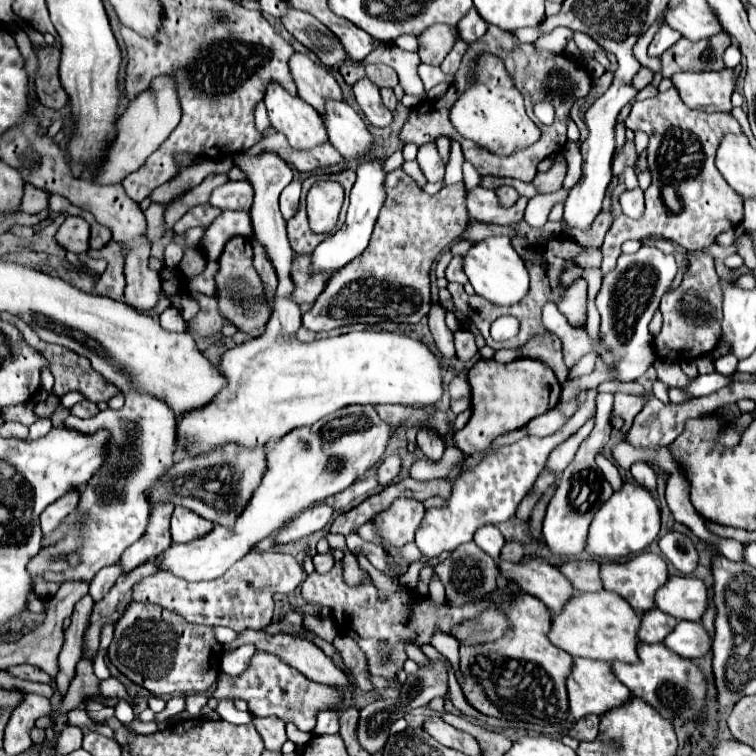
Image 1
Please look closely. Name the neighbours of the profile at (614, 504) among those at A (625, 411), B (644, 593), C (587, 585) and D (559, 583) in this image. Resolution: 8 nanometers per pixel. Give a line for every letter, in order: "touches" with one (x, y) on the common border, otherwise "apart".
A: apart
B: touches (623, 560)
C: touches (595, 559)
D: apart

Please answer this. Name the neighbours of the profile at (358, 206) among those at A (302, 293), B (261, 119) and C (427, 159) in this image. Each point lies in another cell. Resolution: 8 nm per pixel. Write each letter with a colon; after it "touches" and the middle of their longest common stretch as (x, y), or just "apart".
A: touches (315, 273)
B: apart
C: apart

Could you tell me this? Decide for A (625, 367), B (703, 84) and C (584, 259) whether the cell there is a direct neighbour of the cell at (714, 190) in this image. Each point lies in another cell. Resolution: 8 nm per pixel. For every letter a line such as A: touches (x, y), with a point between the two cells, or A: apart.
A: touches (614, 265)
B: touches (695, 108)
C: touches (602, 256)

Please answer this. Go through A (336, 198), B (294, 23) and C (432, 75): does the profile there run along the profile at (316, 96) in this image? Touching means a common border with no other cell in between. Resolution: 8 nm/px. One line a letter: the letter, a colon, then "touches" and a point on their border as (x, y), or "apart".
A: apart
B: touches (322, 64)
C: apart

